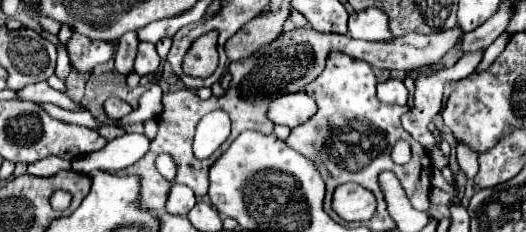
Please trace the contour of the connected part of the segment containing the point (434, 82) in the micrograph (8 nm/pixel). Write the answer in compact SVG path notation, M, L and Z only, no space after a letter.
M466 54L454 66L442 68L438 72L420 72L414 80L414 108L402 116L406 132L418 140L429 153L436 144L435 136L428 130L432 118L442 110L444 82L450 78L464 78L464 70L474 70L482 60L482 54Z

